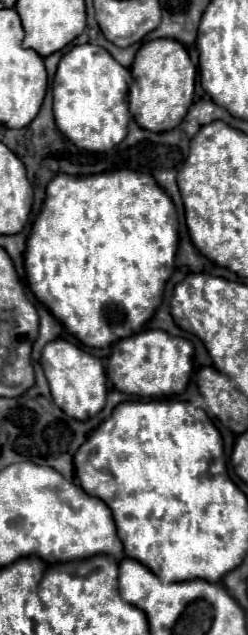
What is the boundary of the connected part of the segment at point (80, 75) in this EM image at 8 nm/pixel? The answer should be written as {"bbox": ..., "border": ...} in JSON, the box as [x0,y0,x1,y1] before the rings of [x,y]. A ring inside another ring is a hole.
{"bbox":[53,45,129,153],"border":[[[75,45],[59,61],[53,79],[53,113],[59,131],[77,147],[105,153],[127,135],[129,123],[129,69],[117,63],[99,45]]]}

